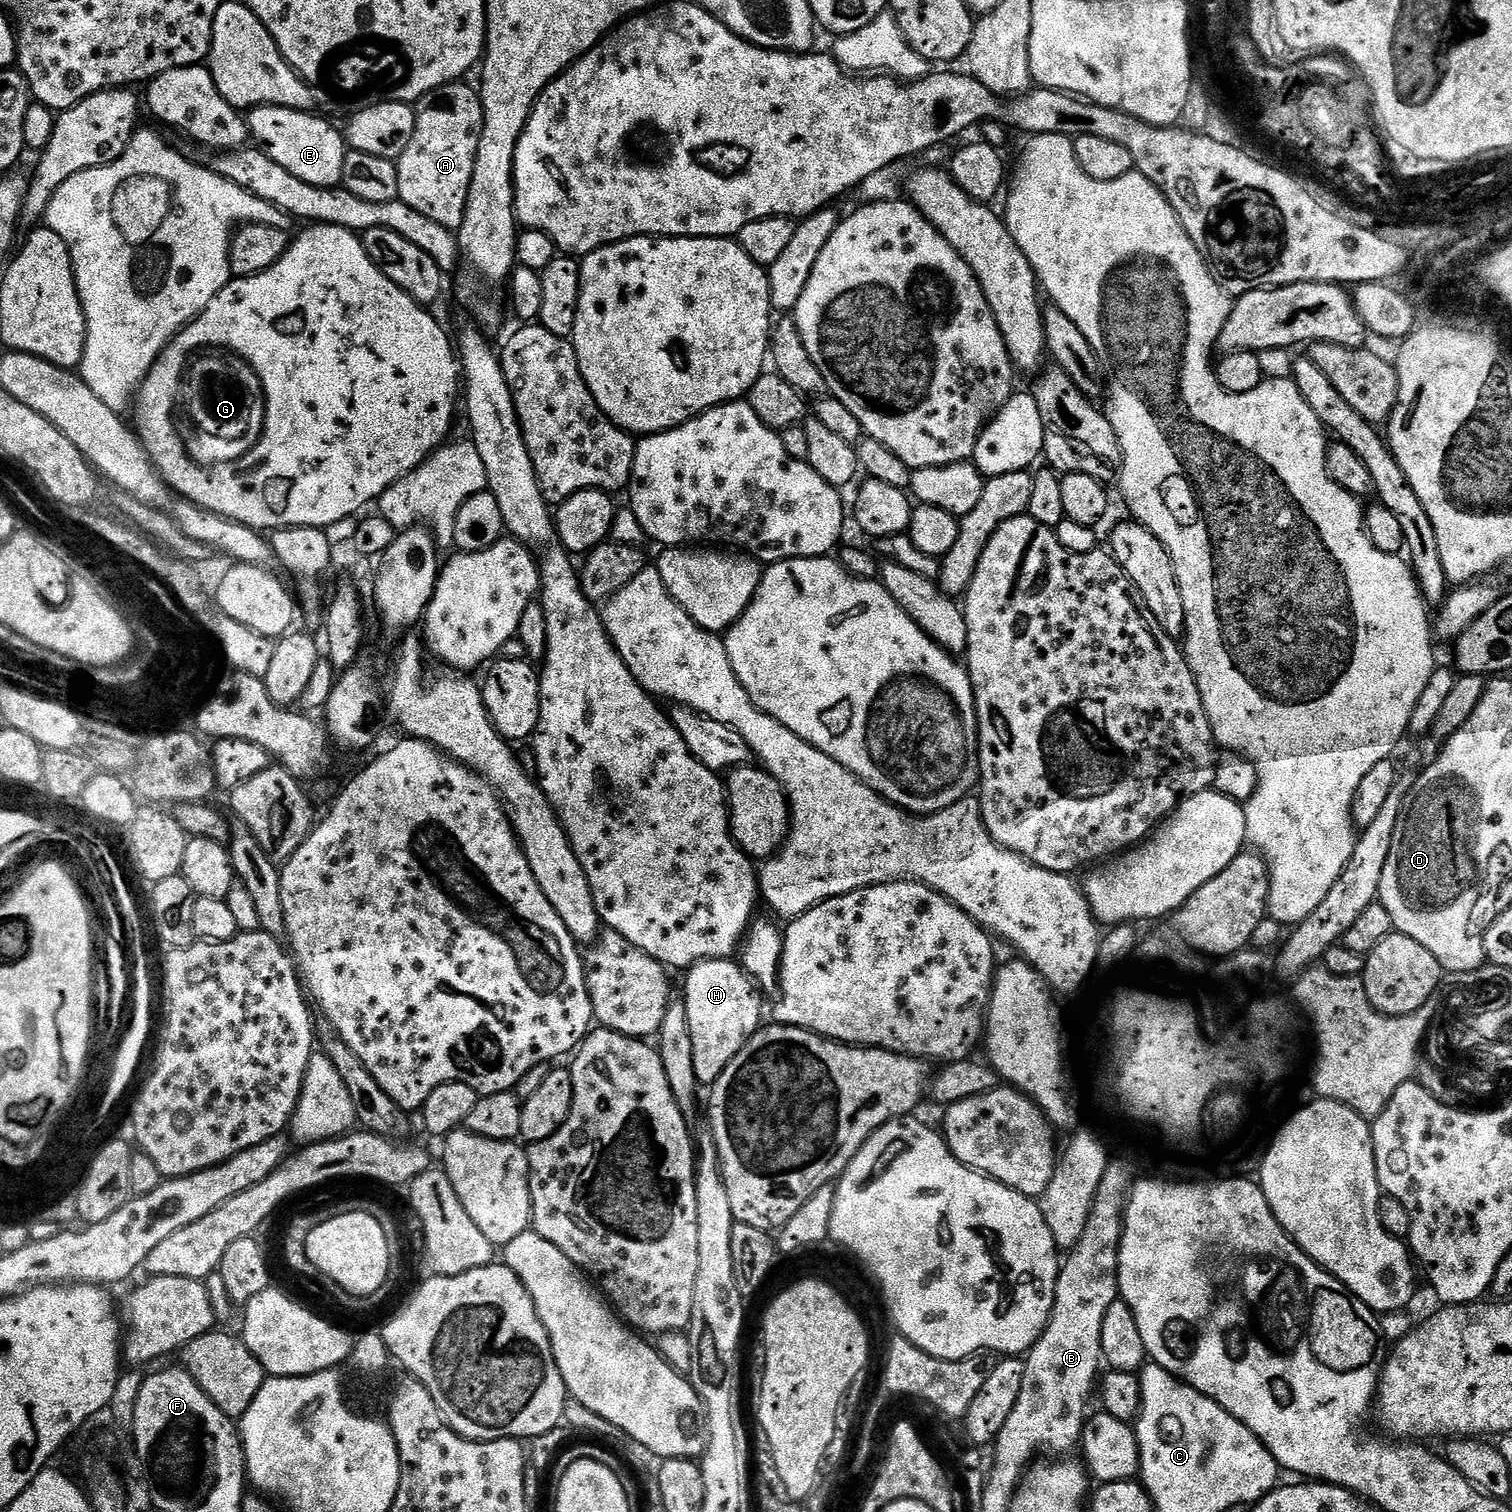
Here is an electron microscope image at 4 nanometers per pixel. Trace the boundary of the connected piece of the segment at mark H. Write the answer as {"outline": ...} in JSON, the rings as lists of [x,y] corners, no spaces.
{"outline":[[[735,959],[699,960],[687,969],[682,999],[690,1022],[690,1039],[694,1045],[694,1074],[697,1085],[711,1086],[726,1066],[746,1046],[750,1037],[759,1032],[761,993],[747,972]]]}

